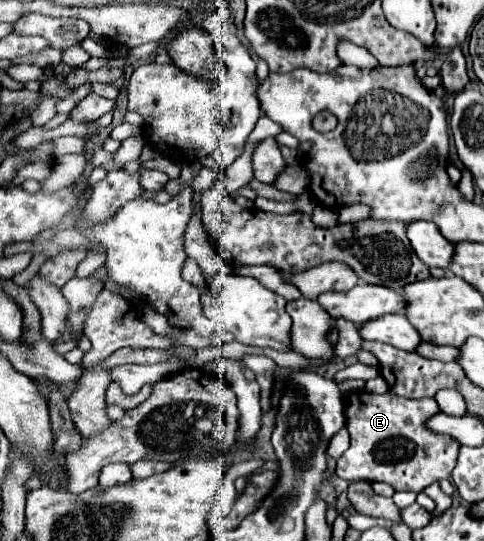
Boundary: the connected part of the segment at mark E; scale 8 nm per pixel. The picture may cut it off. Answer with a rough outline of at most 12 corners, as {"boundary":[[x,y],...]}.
{"boundary":[[343,395],[347,481],[421,493],[459,443],[427,429],[435,399]]}

